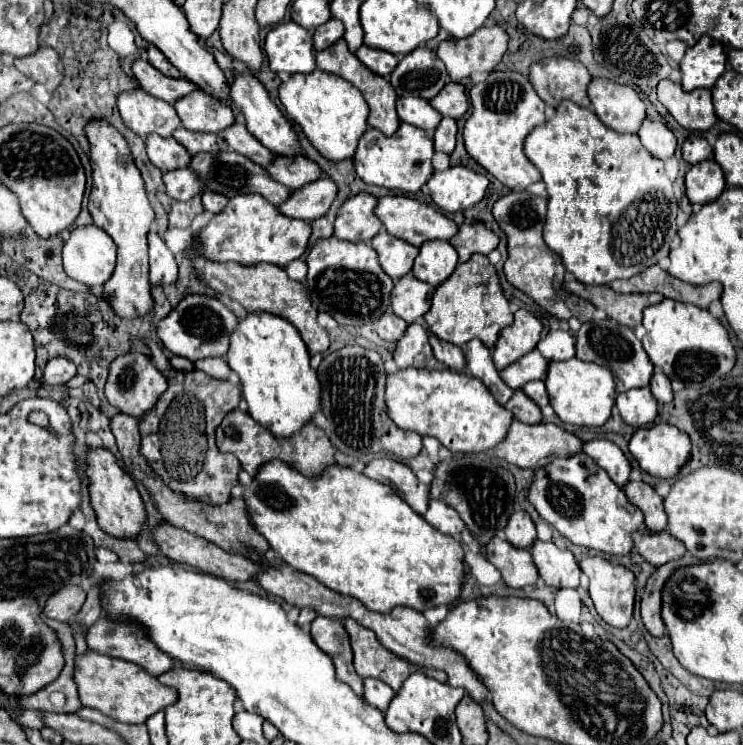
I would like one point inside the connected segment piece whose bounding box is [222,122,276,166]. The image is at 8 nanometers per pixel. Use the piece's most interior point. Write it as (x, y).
(237, 137)

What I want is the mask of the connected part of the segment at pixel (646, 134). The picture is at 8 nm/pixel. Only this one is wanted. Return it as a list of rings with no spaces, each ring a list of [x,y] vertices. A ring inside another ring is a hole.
[[[644,120],[644,124],[638,130],[638,136],[644,148],[660,160],[670,158],[676,150],[676,136],[670,132],[670,128],[664,122]]]

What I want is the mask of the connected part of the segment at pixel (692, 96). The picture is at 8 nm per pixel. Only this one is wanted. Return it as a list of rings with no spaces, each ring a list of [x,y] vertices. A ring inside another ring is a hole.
[[[660,80],[658,100],[686,130],[708,130],[718,122],[712,106],[712,94],[706,88],[684,92],[680,84],[672,80]]]

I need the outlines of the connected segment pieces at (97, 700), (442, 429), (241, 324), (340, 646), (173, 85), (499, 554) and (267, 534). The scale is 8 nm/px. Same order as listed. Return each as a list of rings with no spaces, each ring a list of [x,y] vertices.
[[[88,652],[88,668],[86,668],[86,654],[84,658],[76,658],[74,682],[78,686],[78,694],[84,706],[96,708],[106,716],[128,724],[146,722],[152,714],[164,710],[168,704],[174,704],[178,700],[178,692],[174,688],[160,684],[158,678],[148,674],[144,668],[96,652]]]
[[[404,368],[388,374],[384,400],[394,424],[420,436],[434,436],[450,452],[488,452],[504,440],[512,422],[512,414],[494,400],[480,380],[448,368]]]
[[[248,312],[238,320],[226,352],[228,366],[240,376],[250,416],[278,438],[292,436],[320,412],[320,382],[310,368],[310,354],[298,330],[268,312]]]
[[[318,616],[312,622],[310,634],[314,642],[334,660],[338,678],[346,682],[356,694],[362,696],[362,678],[356,674],[352,666],[352,648],[344,624],[340,620]]]
[[[138,58],[134,60],[132,64],[132,72],[134,72],[134,78],[138,80],[140,88],[144,92],[148,92],[150,96],[154,98],[160,98],[160,100],[166,100],[166,102],[176,102],[178,98],[198,90],[192,82],[188,82],[186,78],[170,78],[170,76],[164,76],[162,72],[158,72],[150,62],[146,62],[146,58]]]
[[[492,538],[486,550],[488,560],[500,570],[502,580],[510,588],[524,588],[536,584],[538,572],[528,550],[516,550],[512,544],[500,538]]]
[[[270,460],[258,468],[252,484],[244,488],[244,502],[252,526],[286,564],[314,576],[334,592],[358,598],[368,610],[390,612],[394,606],[408,606],[422,612],[450,604],[460,596],[464,568],[458,542],[434,530],[390,486],[376,484],[352,468],[332,464],[320,476],[308,478],[282,460]]]

